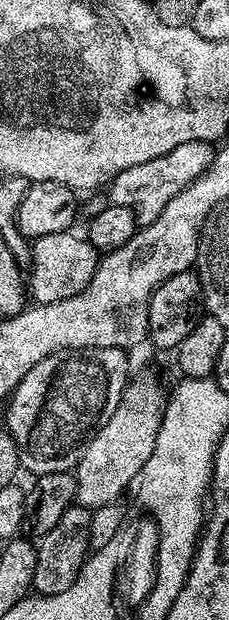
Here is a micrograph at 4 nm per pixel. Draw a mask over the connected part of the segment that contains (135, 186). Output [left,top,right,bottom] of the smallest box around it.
[109,141,213,226]

